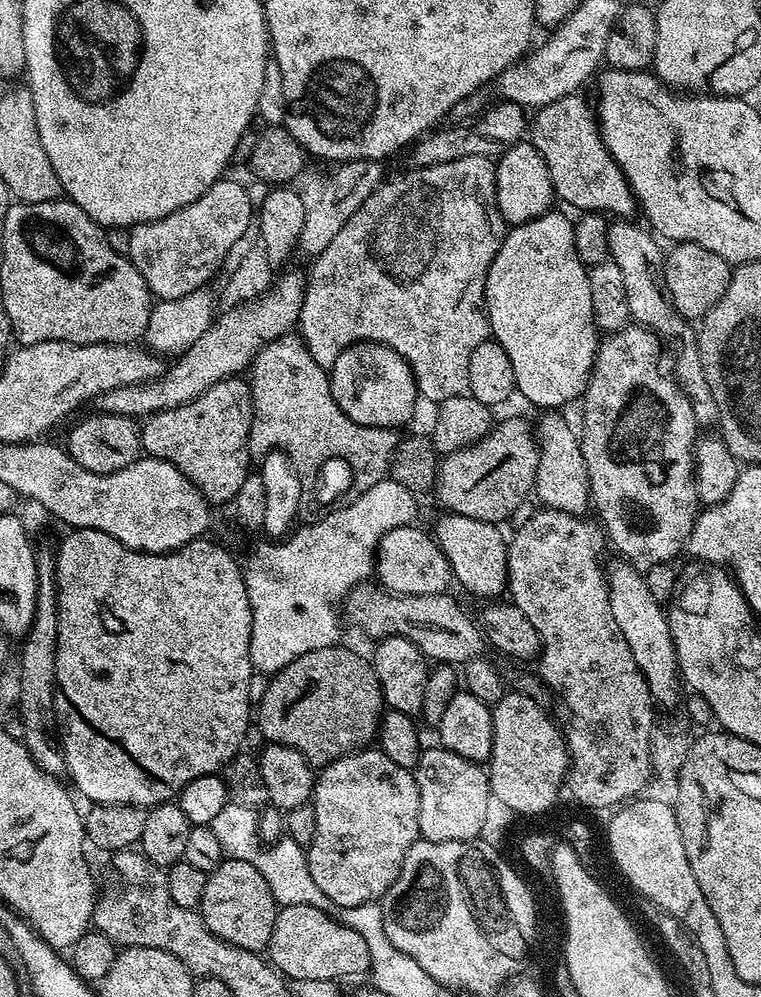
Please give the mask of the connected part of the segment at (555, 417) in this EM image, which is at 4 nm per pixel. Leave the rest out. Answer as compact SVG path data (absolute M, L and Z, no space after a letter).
M548 410L543 413L540 421L534 424L534 435L539 443L540 457L538 458L537 476L534 496L544 508L556 508L560 512L587 513L590 508L590 489L588 486L588 471L584 465L584 455L580 449L577 429L572 429L566 421L560 417L556 410Z

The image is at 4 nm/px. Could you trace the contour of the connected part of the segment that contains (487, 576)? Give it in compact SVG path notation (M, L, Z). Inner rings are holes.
M458 513L440 514L436 520L434 539L446 554L457 585L461 584L472 596L500 598L508 587L508 546L506 536L499 532L495 523L476 521Z

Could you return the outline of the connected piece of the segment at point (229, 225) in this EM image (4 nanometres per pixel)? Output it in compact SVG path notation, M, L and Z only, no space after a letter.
M228 179L216 180L206 194L162 218L132 225L126 255L142 274L153 297L177 300L205 287L207 280L221 271L230 246L254 223L254 205L247 187Z

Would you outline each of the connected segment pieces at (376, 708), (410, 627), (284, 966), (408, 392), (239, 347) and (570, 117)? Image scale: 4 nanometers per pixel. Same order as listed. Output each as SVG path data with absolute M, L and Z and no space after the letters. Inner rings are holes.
M337 646L310 650L302 658L294 658L284 669L268 680L265 693L254 712L254 720L260 723L260 732L270 744L285 744L298 750L313 766L334 762L340 756L363 749L377 739L380 717L386 705L378 674L372 669L371 659L359 656L348 648Z
M361 582L348 593L342 604L342 612L346 617L347 623L349 620L354 627L361 628L368 636L373 636L373 641L379 642L386 636L401 636L410 642L414 642L414 646L418 646L420 653L429 661L439 662L444 666L463 666L467 660L473 660L475 656L481 655L485 651L484 648L486 648L486 639L481 625L475 619L472 621L467 610L452 597L452 594L439 592L438 594L398 596L384 591L383 588L375 583ZM434 633L449 634L448 642L434 642Z
M287 904L277 911L266 956L272 967L289 981L343 980L346 976L365 975L371 969L369 950L362 934L321 908L305 904Z
M376 342L352 344L338 354L328 377L334 402L338 402L342 414L362 426L403 429L418 401L416 379L401 353L399 356L388 344L372 343Z
M303 271L301 273L288 272L281 278L280 289L277 292L269 290L260 296L259 299L239 304L236 308L228 311L221 311L216 319L213 320L212 325L206 330L206 334L202 334L202 338L198 338L198 342L194 342L187 350L179 353L177 360L180 361L173 368L171 365L159 380L147 380L145 384L135 384L134 386L118 386L118 390L110 390L96 397L94 401L95 407L99 411L118 414L119 416L147 418L153 412L177 408L194 398L198 398L203 392L210 390L210 386L214 386L219 380L226 380L229 376L240 376L243 373L243 368L245 371L251 365L264 345L271 340L277 340L280 336L289 335L299 325L305 283L306 276Z
M573 94L535 109L536 117L530 120L530 143L542 154L542 162L550 170L557 201L565 200L570 207L581 208L579 211L584 214L599 212L612 218L631 217L628 215L638 208L636 196L610 150L606 150L593 105L582 97Z

